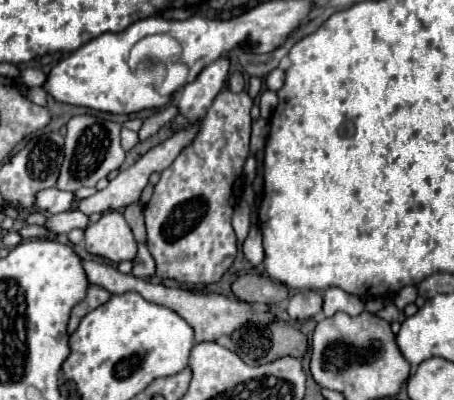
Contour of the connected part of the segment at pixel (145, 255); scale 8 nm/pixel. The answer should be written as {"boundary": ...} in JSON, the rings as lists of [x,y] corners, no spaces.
{"boundary":[[[139,244],[139,252],[137,252],[137,256],[135,256],[133,266],[135,266],[135,268],[133,268],[133,274],[135,274],[137,278],[149,278],[149,276],[155,274],[157,266],[155,266],[155,260],[153,260],[153,256],[151,256],[151,252],[147,250],[145,244]]]}

